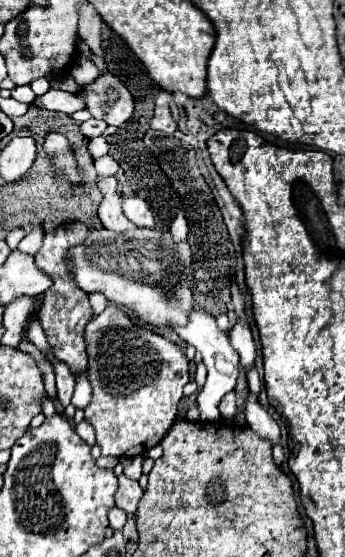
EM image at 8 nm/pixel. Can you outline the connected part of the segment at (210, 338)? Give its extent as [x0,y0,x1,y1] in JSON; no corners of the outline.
[176,310,238,422]

